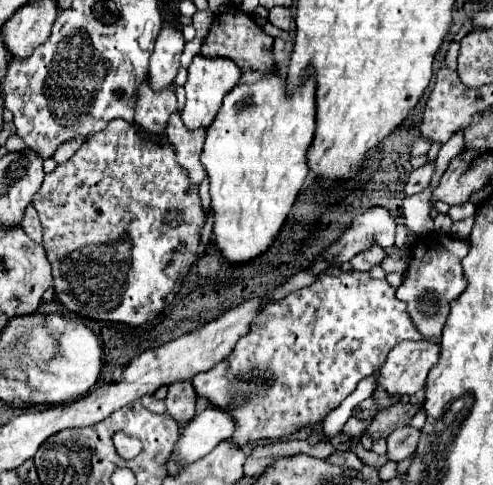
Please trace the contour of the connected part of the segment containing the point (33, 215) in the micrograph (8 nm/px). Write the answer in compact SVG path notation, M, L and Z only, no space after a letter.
M33 204L25 212L23 230L25 230L25 234L29 234L29 238L33 238L33 242L41 242L41 222L37 218L37 210L33 208Z

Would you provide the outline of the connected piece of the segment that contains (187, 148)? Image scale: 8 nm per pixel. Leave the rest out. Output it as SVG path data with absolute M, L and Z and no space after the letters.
M175 112L169 120L165 134L177 154L177 164L189 174L189 182L193 182L193 186L201 184L201 180L205 178L205 168L201 166L199 156L203 150L205 130L203 128L201 130L187 130L181 122L179 112Z

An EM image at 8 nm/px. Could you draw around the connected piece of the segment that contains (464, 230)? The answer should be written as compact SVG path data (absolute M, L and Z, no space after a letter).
M465 218L465 220L461 220L461 222L455 222L455 224L451 226L451 234L457 236L457 238L467 238L467 236L471 234L473 222L475 222L473 218Z

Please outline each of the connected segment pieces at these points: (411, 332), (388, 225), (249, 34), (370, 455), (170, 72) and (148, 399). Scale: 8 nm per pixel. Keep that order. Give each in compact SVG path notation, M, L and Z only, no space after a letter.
M333 266L319 274L315 284L265 306L249 328L249 334L239 338L229 358L217 362L217 366L207 372L197 374L191 384L197 398L205 398L211 406L231 414L235 420L231 442L235 446L259 438L279 440L325 420L325 416L335 410L363 378L375 374L383 366L387 352L401 340L439 342L437 338L421 336L407 314L405 302L397 300L395 288L389 286L387 280L377 280L371 274L357 270L343 272L339 266Z
M371 208L355 218L355 222L345 230L345 234L321 256L333 260L335 264L349 262L361 250L375 244L391 248L395 242L395 218L387 208Z
M231 6L225 14L215 16L211 30L209 30L207 38L203 40L199 54L209 56L209 58L229 58L243 72L247 72L247 70L275 72L277 70L277 64L273 60L273 38L261 30L261 26L253 20L253 16L243 14L235 6Z
M352 442L351 451L355 452L361 461L368 466L381 468L381 466L388 462L388 458L385 455L378 455L371 450L365 450L361 442L358 442L356 446L355 443Z
M165 24L161 28L159 38L155 40L155 50L151 54L149 64L149 84L155 92L161 92L175 82L175 76L181 68L179 56L183 52L183 46L185 40L179 28Z
M154 394L145 395L141 398L141 404L154 413L165 412L165 400L158 400Z

